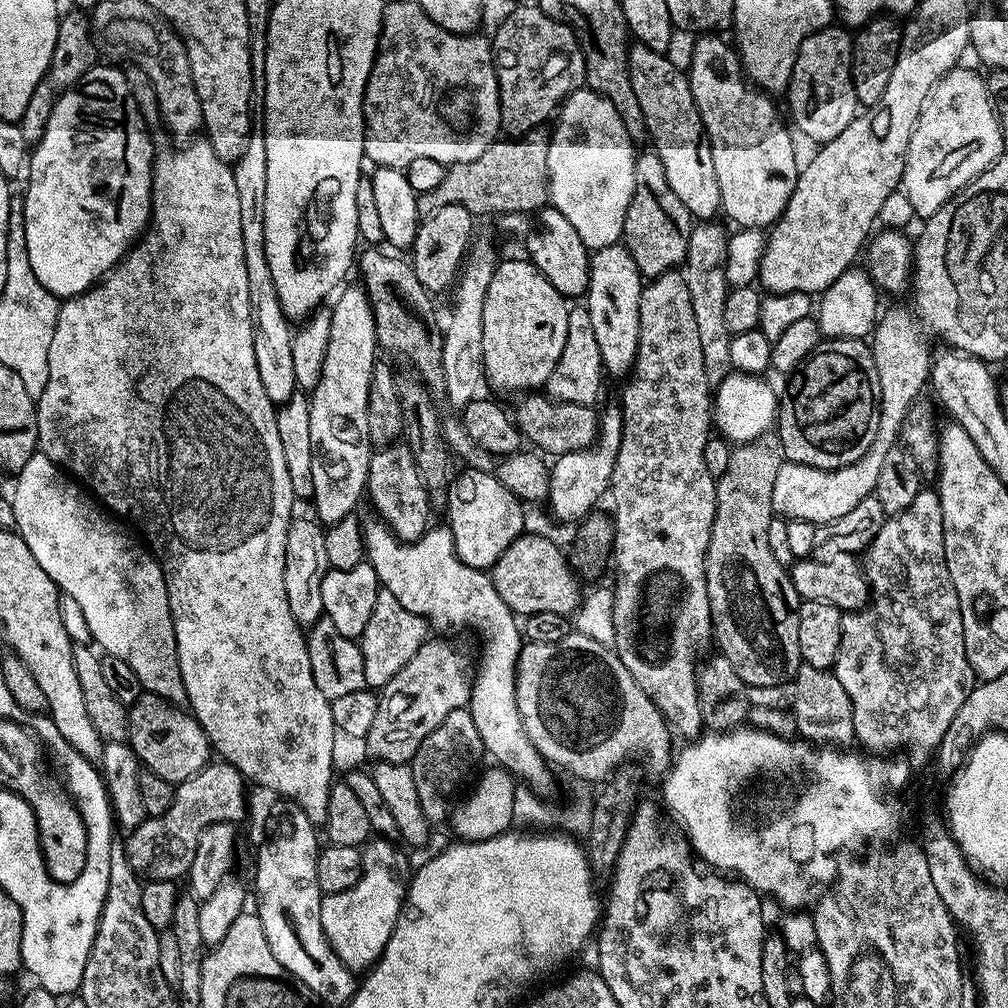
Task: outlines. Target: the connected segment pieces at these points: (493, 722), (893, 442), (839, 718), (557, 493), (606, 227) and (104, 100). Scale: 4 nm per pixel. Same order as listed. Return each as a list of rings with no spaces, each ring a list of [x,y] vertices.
[[[371,519],[363,521],[364,550],[367,563],[380,579],[381,589],[394,594],[394,598],[398,598],[410,614],[418,614],[428,621],[435,631],[436,628],[440,631],[437,633],[448,634],[448,631],[473,628],[484,639],[480,673],[475,673],[472,681],[470,709],[485,753],[489,757],[492,755],[499,767],[511,772],[533,792],[548,794],[552,788],[553,769],[544,756],[538,754],[534,742],[530,742],[522,726],[522,714],[518,714],[516,663],[522,647],[522,628],[516,613],[510,611],[502,598],[498,598],[498,590],[494,590],[492,577],[485,569],[466,566],[466,562],[458,558],[452,531],[446,526],[429,527],[421,540],[405,544],[383,520]]]
[[[892,308],[888,313],[879,317],[878,323],[870,337],[870,347],[874,366],[878,370],[878,386],[880,387],[880,421],[878,422],[878,434],[874,434],[874,442],[870,442],[870,450],[858,458],[850,466],[841,468],[815,468],[805,464],[793,464],[791,462],[781,463],[780,473],[774,482],[774,498],[772,499],[772,511],[777,517],[787,521],[801,520],[810,522],[817,526],[832,524],[842,514],[850,514],[862,498],[873,495],[878,482],[878,474],[882,471],[882,462],[886,459],[886,454],[897,447],[898,437],[901,435],[904,427],[904,419],[908,416],[908,411],[912,409],[913,404],[917,403],[919,394],[930,380],[930,369],[932,367],[933,357],[928,356],[928,348],[924,345],[924,340],[920,337],[920,328],[912,321],[912,316],[904,308]]]
[[[801,663],[796,672],[790,712],[796,715],[796,728],[800,731],[797,733],[809,742],[820,746],[848,746],[856,740],[850,694],[846,694],[842,682],[838,682],[835,671]]]
[[[619,407],[608,408],[605,412],[601,411],[598,416],[598,431],[591,444],[582,450],[574,450],[567,452],[561,456],[555,457],[551,461],[548,477],[550,478],[550,486],[548,487],[547,507],[552,507],[552,512],[560,520],[576,520],[583,521],[584,517],[593,511],[592,508],[600,500],[600,495],[609,491],[612,482],[612,471],[614,470],[614,462],[618,458],[618,450],[620,449],[620,432],[624,429],[624,418]]]
[[[587,86],[577,88],[565,97],[555,113],[555,120],[556,129],[551,129],[548,142],[548,199],[551,207],[557,208],[562,218],[574,226],[578,238],[582,238],[589,250],[621,243],[626,210],[630,198],[634,198],[634,166],[638,152],[632,149],[633,137],[629,136],[626,126],[622,126],[622,118],[618,118],[618,110],[614,110],[610,101]]]
[[[92,68],[80,79],[79,86],[57,95],[50,122],[46,122],[42,138],[28,157],[28,185],[22,189],[30,266],[50,294],[58,298],[81,296],[99,284],[143,236],[152,218],[154,147],[147,127],[143,112],[130,94],[127,75],[116,68]]]

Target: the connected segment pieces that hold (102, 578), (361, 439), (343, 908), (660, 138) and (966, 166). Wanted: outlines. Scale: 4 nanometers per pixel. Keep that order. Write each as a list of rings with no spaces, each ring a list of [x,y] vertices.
[[[42,454],[32,456],[30,462],[15,473],[14,480],[16,489],[10,493],[10,499],[16,519],[15,531],[19,532],[26,546],[30,546],[30,554],[34,554],[38,566],[50,574],[61,593],[72,596],[74,602],[82,606],[82,615],[86,618],[86,626],[90,626],[93,641],[101,649],[104,647],[107,655],[130,662],[144,692],[155,692],[163,700],[183,701],[184,687],[178,666],[176,635],[164,572],[156,557],[135,535],[132,537],[127,532],[129,529],[119,519],[109,515],[91,495],[86,494],[73,477],[65,474],[60,465],[50,462],[50,458]]]
[[[363,287],[347,288],[335,297],[336,305],[331,305],[326,362],[322,362],[322,378],[318,378],[318,386],[311,389],[308,405],[314,482],[310,503],[316,507],[315,519],[324,526],[337,524],[342,518],[353,515],[360,499],[365,499],[368,467],[374,451],[366,418],[370,374],[378,363],[374,314]]]
[[[388,838],[369,839],[362,848],[358,882],[350,886],[350,890],[342,890],[333,896],[325,895],[320,902],[322,930],[330,946],[334,954],[342,958],[344,965],[356,974],[371,969],[386,950],[386,942],[390,942],[390,934],[406,899],[410,883],[408,852],[392,844],[395,843]]]
[[[633,43],[628,49],[628,69],[630,70],[630,86],[634,86],[634,95],[638,97],[638,106],[642,106],[645,133],[652,135],[651,147],[662,158],[662,167],[666,170],[666,182],[670,182],[670,190],[678,194],[682,206],[697,221],[703,222],[721,215],[722,190],[718,190],[718,174],[714,170],[714,154],[710,150],[708,135],[704,132],[702,114],[698,114],[698,106],[694,102],[694,94],[690,90],[690,82],[685,69],[671,60],[671,55],[650,50],[650,46]]]
[[[957,66],[950,69],[937,82],[922,106],[918,126],[914,126],[914,134],[910,138],[902,191],[910,198],[915,215],[920,218],[933,216],[946,201],[952,199],[973,178],[981,176],[1006,148],[1006,142],[1000,133],[1000,118],[996,115],[994,101],[988,94],[985,77],[979,76],[972,68],[964,67]]]

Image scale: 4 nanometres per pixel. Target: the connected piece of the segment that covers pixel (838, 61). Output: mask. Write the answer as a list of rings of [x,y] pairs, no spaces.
[[[829,26],[810,34],[803,42],[796,55],[792,77],[786,89],[788,96],[788,112],[792,115],[791,123],[796,123],[795,131],[805,136],[808,140],[813,140],[813,145],[819,146],[830,142],[830,138],[838,138],[846,126],[858,114],[858,101],[854,94],[852,85],[852,36],[844,33],[843,27]]]

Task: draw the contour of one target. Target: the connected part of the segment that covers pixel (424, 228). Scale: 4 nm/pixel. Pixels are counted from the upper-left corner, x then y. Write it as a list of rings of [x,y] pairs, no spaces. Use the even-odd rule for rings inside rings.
[[[442,206],[434,210],[434,214],[421,219],[420,229],[410,249],[410,263],[414,274],[418,274],[418,282],[422,282],[429,294],[444,292],[447,288],[449,291],[456,284],[474,240],[472,224],[474,217],[466,206]]]

